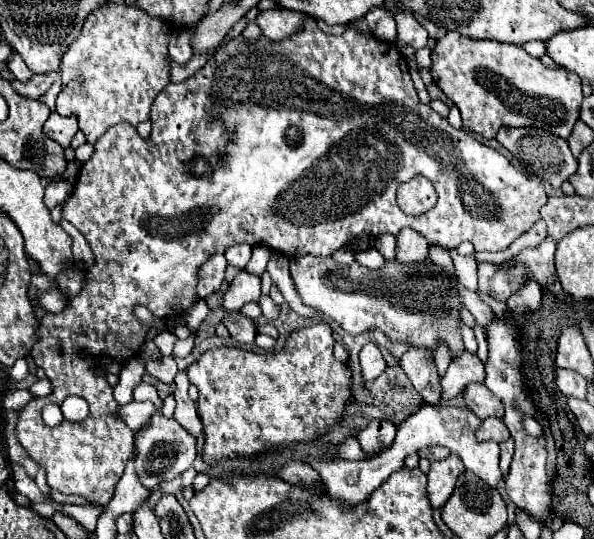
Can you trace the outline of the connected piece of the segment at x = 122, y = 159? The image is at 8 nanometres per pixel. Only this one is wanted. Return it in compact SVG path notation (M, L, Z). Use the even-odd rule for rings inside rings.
M305 18L303 26L291 34L289 38L283 38L279 42L267 40L267 38L259 38L253 42L243 40L241 36L237 36L233 42L227 42L197 74L191 74L191 70L187 66L177 66L175 62L171 62L171 80L177 84L169 84L167 88L163 88L153 106L151 106L151 124L153 124L153 132L149 140L143 140L137 130L131 124L115 124L111 126L97 142L95 142L95 154L91 156L91 160L87 160L79 172L79 180L77 186L73 190L73 194L65 200L63 206L63 218L69 220L89 242L93 254L95 254L95 266L91 272L87 272L87 284L81 290L79 296L75 296L61 314L47 314L45 318L41 318L41 326L39 326L39 336L41 342L33 348L33 358L35 364L41 366L47 374L47 378L53 384L53 392L51 396L45 398L35 398L33 402L29 402L21 414L19 414L19 424L17 424L17 438L23 444L23 448L29 452L31 458L35 458L47 472L47 484L61 492L61 494L77 494L83 498L89 498L89 502L93 504L101 504L105 506L111 500L111 494L115 490L115 484L119 482L125 464L133 452L133 432L119 420L115 418L115 410L117 410L117 402L113 398L113 388L107 384L107 380L101 376L103 368L97 368L97 364L93 364L93 356L99 354L107 354L109 358L113 358L115 362L123 362L131 358L131 352L137 352L145 340L147 334L147 326L143 326L135 316L133 316L133 308L137 304L147 306L155 316L159 318L169 318L175 314L185 312L189 306L195 304L197 300L197 292L195 292L195 284L197 284L197 268L207 260L207 254L217 254L217 252L225 252L229 246L239 244L239 242L247 242L251 246L255 244L265 244L271 246L271 250L281 252L289 258L297 258L303 254L313 254L313 256L333 256L339 248L351 244L355 238L359 236L381 236L381 234L393 234L397 236L399 230L403 228L413 228L415 232L419 232L429 244L439 244L443 248L457 248L461 242L471 242L475 246L477 252L499 252L499 250L507 250L521 234L525 234L541 216L539 210L541 206L547 202L547 194L543 190L541 180L537 178L527 178L523 172L519 172L503 154L499 154L497 150L481 144L479 140L475 140L469 132L465 130L455 130L447 118L439 116L435 110L431 110L431 106L421 104L421 100L417 98L415 86L407 74L407 62L403 60L403 56L399 54L399 48L395 44L387 44L387 42L379 42L375 36L367 36L363 30L357 30L355 26L349 26L341 36L325 36L315 18ZM341 166L357 166L357 168L365 168L361 174L353 172L351 176L347 174L339 174ZM415 176L425 176L427 180L433 182L435 190L437 190L437 204L421 214L421 216L407 216L399 210L397 202L395 202L395 190L399 184L415 178ZM67 396L81 396L87 404L89 404L89 416L83 422L69 422L63 420L61 424L57 424L55 428L47 426L41 418L41 410L47 404L57 404L61 406L63 400Z

